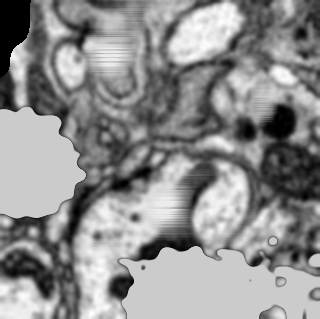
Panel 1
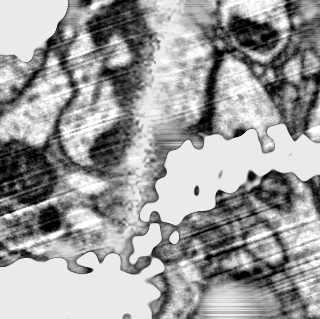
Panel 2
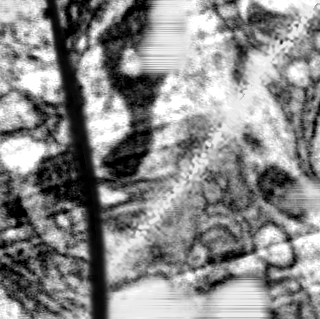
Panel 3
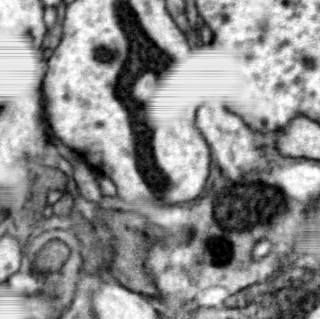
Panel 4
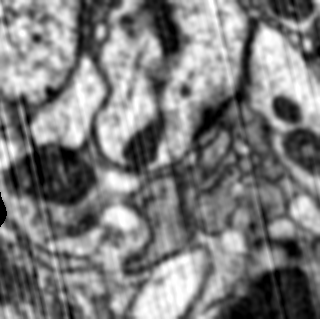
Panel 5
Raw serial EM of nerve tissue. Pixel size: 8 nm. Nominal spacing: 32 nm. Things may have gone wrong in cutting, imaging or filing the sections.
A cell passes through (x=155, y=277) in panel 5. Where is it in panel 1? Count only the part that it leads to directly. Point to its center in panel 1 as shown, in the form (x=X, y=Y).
(x=198, y=36)

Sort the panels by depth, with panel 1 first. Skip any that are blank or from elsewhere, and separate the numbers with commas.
1, 4, 3, 2, 5

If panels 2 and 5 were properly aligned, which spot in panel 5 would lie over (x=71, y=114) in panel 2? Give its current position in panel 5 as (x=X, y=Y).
(x=107, y=112)

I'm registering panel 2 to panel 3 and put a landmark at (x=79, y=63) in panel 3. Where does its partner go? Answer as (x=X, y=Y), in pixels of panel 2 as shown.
(x=67, y=51)

